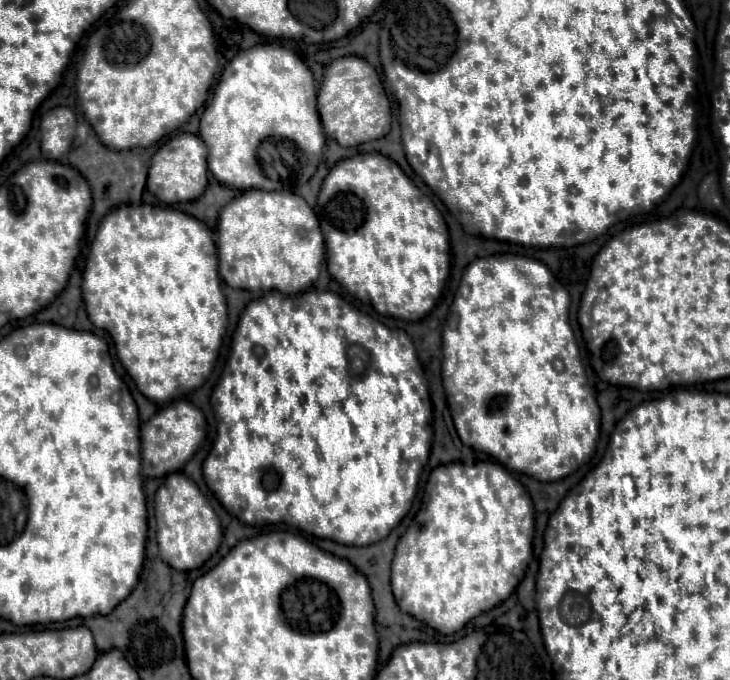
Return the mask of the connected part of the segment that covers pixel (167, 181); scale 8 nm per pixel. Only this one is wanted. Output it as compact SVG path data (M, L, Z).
M189 132L177 134L171 140L167 140L151 158L147 190L155 194L161 202L177 204L195 200L203 194L205 186L207 186L207 146L199 136Z

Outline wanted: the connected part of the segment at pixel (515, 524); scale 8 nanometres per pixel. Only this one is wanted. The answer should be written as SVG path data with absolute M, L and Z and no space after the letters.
M478 461L472 465L466 465L461 462L451 462L448 464L441 464L437 466L429 480L427 480L427 486L425 486L425 492L423 494L423 504L421 509L417 513L417 516L413 518L409 530L405 532L405 536L399 540L397 544L397 550L395 550L395 556L393 556L393 562L391 562L391 588L393 588L393 596L399 604L399 608L411 616L415 616L417 620L423 620L425 624L429 624L431 628L443 632L443 634L453 634L457 630L461 630L471 618L479 616L481 612L485 610L491 610L493 606L501 604L503 600L509 598L509 594L513 592L513 588L523 580L525 576L525 568L529 564L529 558L531 558L531 542L533 542L533 524L535 524L535 514L533 514L533 504L531 504L531 498L527 494L527 490L517 484L517 480L497 462L490 461Z

